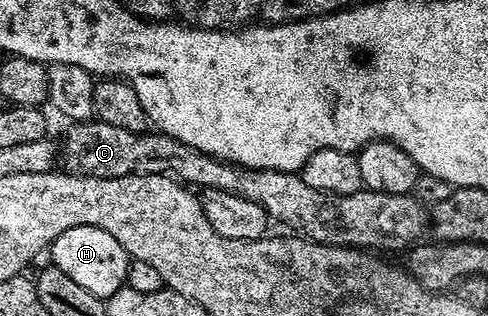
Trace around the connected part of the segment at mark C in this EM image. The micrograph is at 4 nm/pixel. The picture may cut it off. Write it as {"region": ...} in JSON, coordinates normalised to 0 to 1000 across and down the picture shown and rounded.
{"region":[[[156,383],[141,402],[148,405],[131,427],[131,465],[127,453],[127,528],[131,516],[133,544],[211,566],[252,554],[348,554],[402,598],[455,598],[533,642],[541,671],[564,703],[568,693],[584,706],[592,734],[637,756],[641,769],[779,788],[770,782],[787,782],[793,769],[842,772],[881,718],[881,680],[871,646],[844,611],[818,617],[740,598],[686,617],[627,585],[609,544],[520,535],[463,516],[346,427],[242,408],[242,396],[217,396],[203,383]]]}

